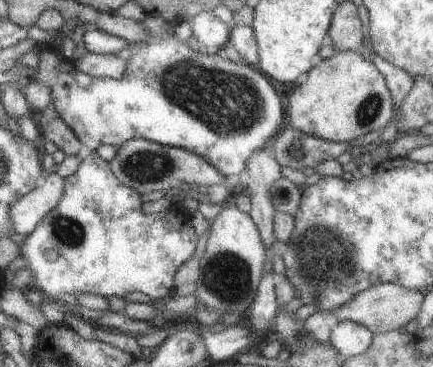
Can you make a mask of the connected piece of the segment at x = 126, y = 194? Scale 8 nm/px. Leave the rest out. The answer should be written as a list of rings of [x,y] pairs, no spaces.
[[[89,151],[84,154],[78,169],[64,180],[64,193],[63,198],[59,201],[59,204],[55,206],[47,216],[41,221],[41,224],[30,232],[23,242],[20,248],[20,255],[25,257],[27,260],[27,268],[31,268],[33,271],[33,284],[41,290],[41,292],[48,295],[51,300],[58,302],[58,296],[61,293],[69,292],[69,294],[81,294],[81,293],[93,293],[105,298],[109,296],[119,296],[124,297],[133,291],[143,292],[147,294],[151,299],[164,298],[165,296],[172,295],[173,280],[179,266],[181,266],[185,261],[192,258],[195,252],[195,247],[198,242],[198,235],[193,230],[191,226],[192,215],[189,211],[182,208],[175,208],[160,213],[151,213],[144,209],[143,196],[137,192],[134,188],[128,187],[123,184],[117,177],[111,172],[111,167],[108,165],[108,161],[103,160],[99,153]]]

